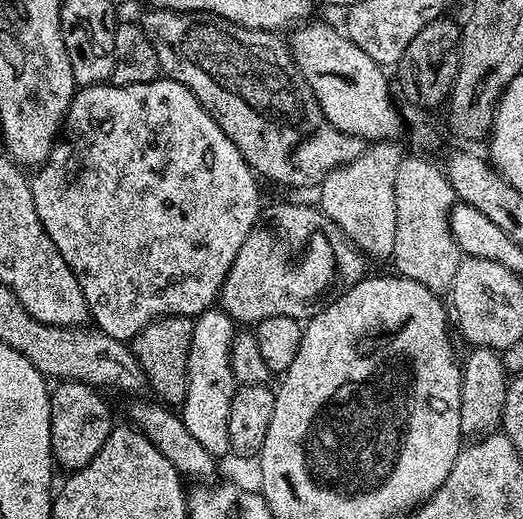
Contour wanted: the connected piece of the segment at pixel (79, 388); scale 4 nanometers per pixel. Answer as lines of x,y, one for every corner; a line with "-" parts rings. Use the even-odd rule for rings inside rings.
61,381
60,386
51,391
50,400
50,444
52,456
57,463
65,466
65,471
80,470
106,444
110,432
114,429
112,410
95,386
86,382

